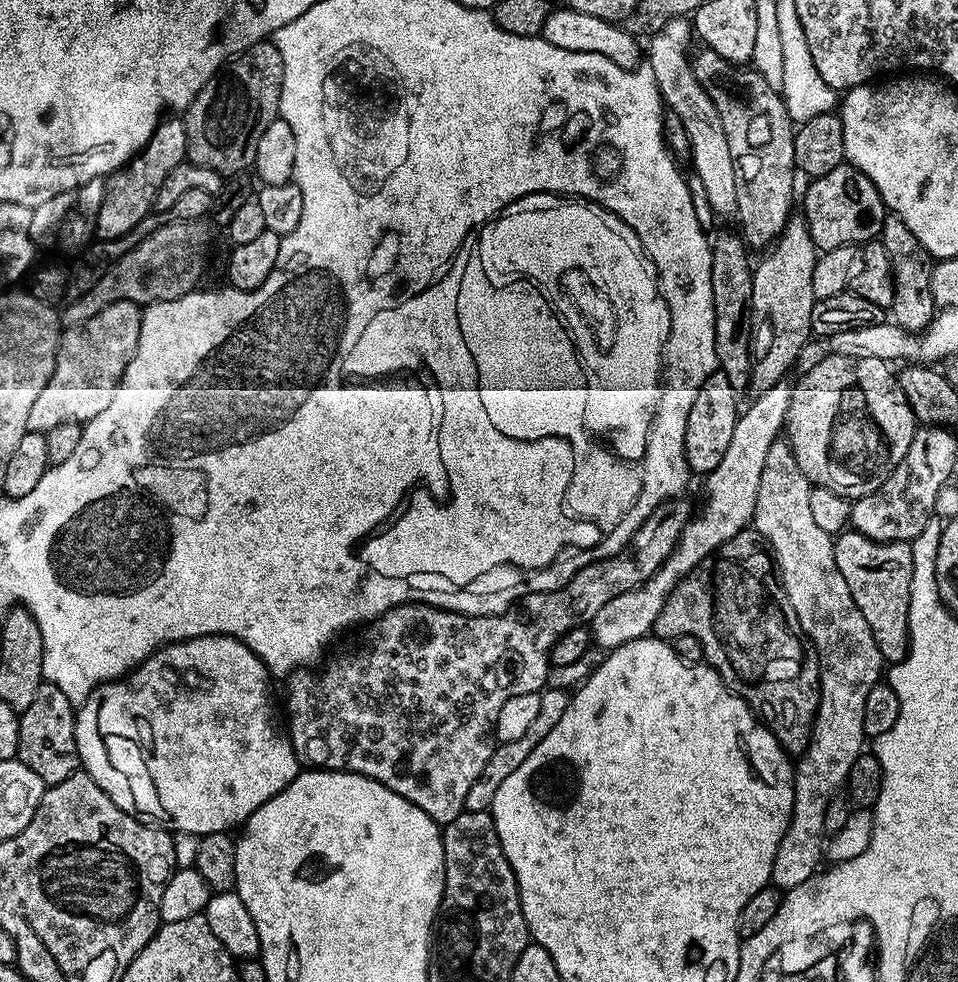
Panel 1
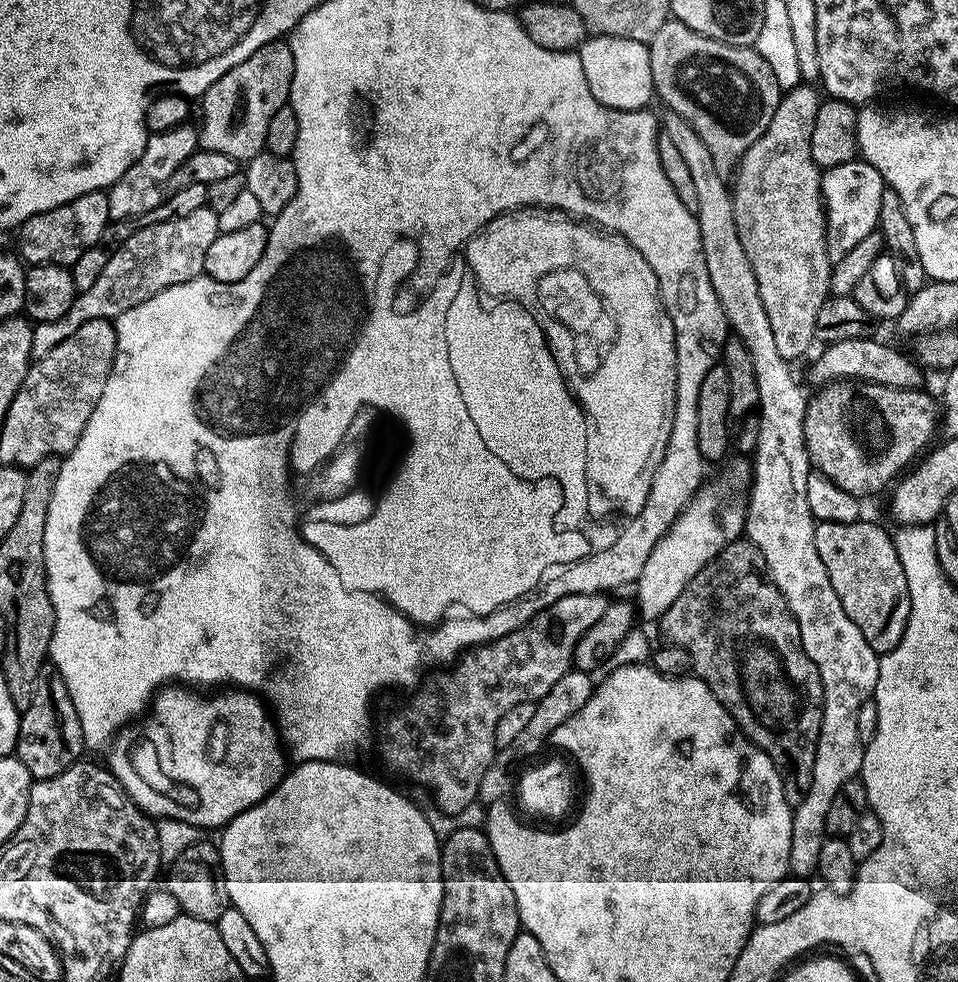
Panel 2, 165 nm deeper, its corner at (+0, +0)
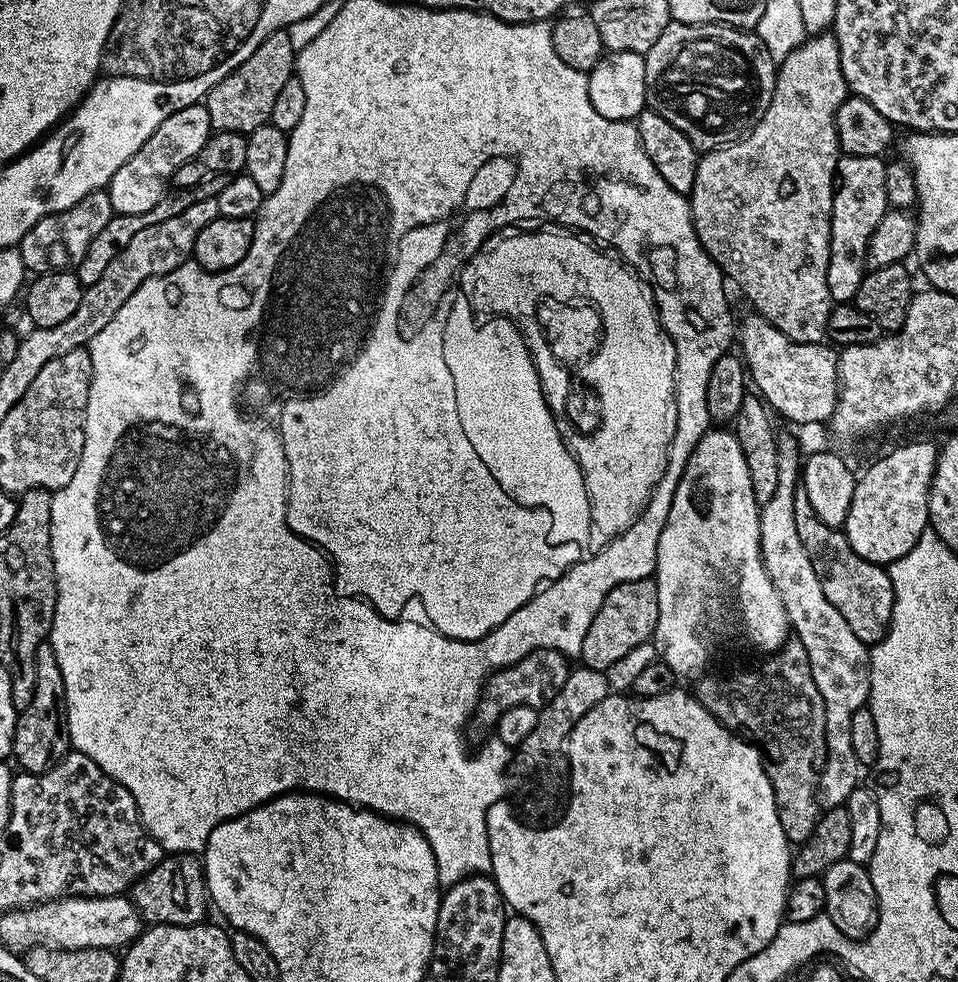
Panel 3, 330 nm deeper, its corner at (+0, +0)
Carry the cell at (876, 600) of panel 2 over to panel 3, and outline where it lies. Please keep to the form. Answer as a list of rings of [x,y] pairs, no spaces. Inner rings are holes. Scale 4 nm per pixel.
[[[802,490],[794,494],[794,522],[798,525],[798,538],[808,551],[810,562],[822,582],[822,594],[846,618],[846,626],[858,634],[863,644],[876,644],[886,633],[892,621],[894,590],[887,567],[858,558],[843,531],[826,526],[814,514]]]

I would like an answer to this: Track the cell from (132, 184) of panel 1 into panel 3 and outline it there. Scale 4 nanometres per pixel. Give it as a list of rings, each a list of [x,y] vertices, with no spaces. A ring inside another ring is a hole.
[[[197,102],[170,114],[142,146],[138,146],[138,154],[130,154],[122,166],[118,166],[114,178],[110,178],[106,189],[110,198],[110,206],[117,216],[133,216],[134,214],[146,214],[162,202],[162,198],[169,191],[174,173],[182,162],[190,162],[202,146],[206,146],[209,136],[214,129],[210,122],[210,114],[203,103]]]

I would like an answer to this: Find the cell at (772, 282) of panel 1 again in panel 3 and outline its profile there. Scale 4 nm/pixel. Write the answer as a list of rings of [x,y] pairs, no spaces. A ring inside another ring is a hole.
[[[812,34],[804,43],[797,46],[789,56],[778,64],[776,69],[776,85],[770,106],[766,106],[766,114],[757,122],[755,128],[732,144],[722,144],[719,148],[707,149],[699,157],[697,173],[690,193],[692,206],[692,225],[701,248],[706,250],[708,258],[716,263],[717,269],[729,281],[732,280],[744,291],[744,296],[753,304],[755,315],[769,320],[786,338],[799,344],[818,344],[827,337],[828,319],[834,307],[834,301],[828,283],[826,270],[830,266],[830,218],[832,217],[832,194],[836,182],[836,164],[842,155],[838,134],[836,133],[836,115],[838,106],[842,106],[844,97],[849,95],[846,78],[842,78],[842,60],[838,58],[838,42],[832,34]]]

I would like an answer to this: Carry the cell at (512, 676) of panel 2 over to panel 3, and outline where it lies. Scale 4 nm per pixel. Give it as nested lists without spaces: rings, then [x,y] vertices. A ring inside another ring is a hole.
[[[539,648],[526,658],[514,662],[510,666],[498,669],[488,678],[484,685],[479,704],[474,709],[474,720],[488,730],[495,729],[498,718],[506,714],[506,710],[514,710],[514,706],[530,706],[537,710],[546,707],[562,690],[562,682],[566,682],[570,671],[569,657],[563,656],[556,648]]]

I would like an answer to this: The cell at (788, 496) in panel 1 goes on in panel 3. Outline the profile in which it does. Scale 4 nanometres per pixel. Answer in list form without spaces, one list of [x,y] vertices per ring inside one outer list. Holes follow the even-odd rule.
[[[786,442],[780,444],[778,454],[778,490],[774,490],[774,498],[766,502],[760,509],[760,553],[768,571],[770,582],[774,582],[774,590],[782,598],[786,606],[786,614],[795,639],[806,646],[806,654],[810,658],[810,674],[814,674],[814,686],[818,686],[818,694],[824,699],[826,710],[826,750],[824,768],[820,774],[819,795],[828,806],[840,806],[847,801],[848,795],[861,783],[862,765],[854,754],[854,741],[850,738],[850,718],[859,708],[865,707],[870,690],[870,674],[868,673],[869,645],[863,644],[846,626],[846,618],[834,610],[834,606],[822,594],[822,582],[814,570],[808,557],[808,551],[798,538],[798,525],[794,522],[794,494],[798,491],[798,481],[802,476],[802,456],[796,453],[796,448]]]

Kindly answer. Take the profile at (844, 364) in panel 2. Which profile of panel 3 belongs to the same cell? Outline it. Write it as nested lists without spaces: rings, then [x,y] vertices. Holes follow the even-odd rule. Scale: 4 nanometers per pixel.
[[[749,314],[749,316],[742,317],[741,320],[739,317],[738,348],[739,344],[738,352],[743,359],[747,375],[750,377],[751,387],[753,384],[757,388],[753,389],[777,417],[785,416],[792,424],[820,424],[823,420],[824,423],[831,421],[838,387],[836,378],[837,353],[827,343],[799,344],[786,338],[786,334],[782,334],[782,330],[775,328],[766,318]]]

